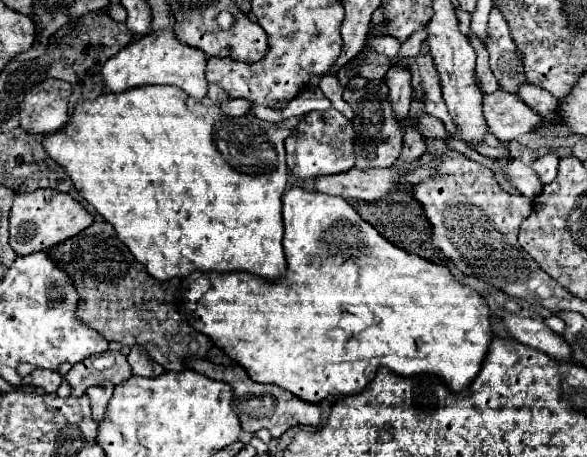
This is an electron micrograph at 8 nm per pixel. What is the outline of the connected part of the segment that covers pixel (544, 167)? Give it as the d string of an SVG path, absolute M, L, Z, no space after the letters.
M547 152L545 156L541 156L541 158L537 158L533 162L533 170L539 174L543 184L547 184L547 182L551 182L555 178L557 166L559 166L559 156L555 152Z

